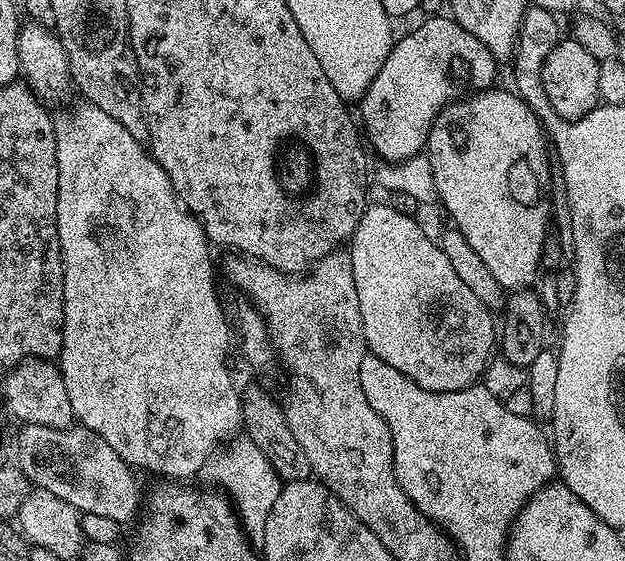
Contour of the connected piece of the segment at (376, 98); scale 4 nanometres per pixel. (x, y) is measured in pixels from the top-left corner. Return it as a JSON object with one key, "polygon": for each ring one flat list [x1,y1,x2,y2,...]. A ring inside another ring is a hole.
{"polygon":[[431,16,426,22,419,23,410,34,402,38,400,35,394,41,383,68,379,68,375,80,365,90,364,98,360,99,359,122,372,153,385,158,381,160,386,163,400,164,418,157,428,147,429,133,446,105,441,98,441,16]]}

